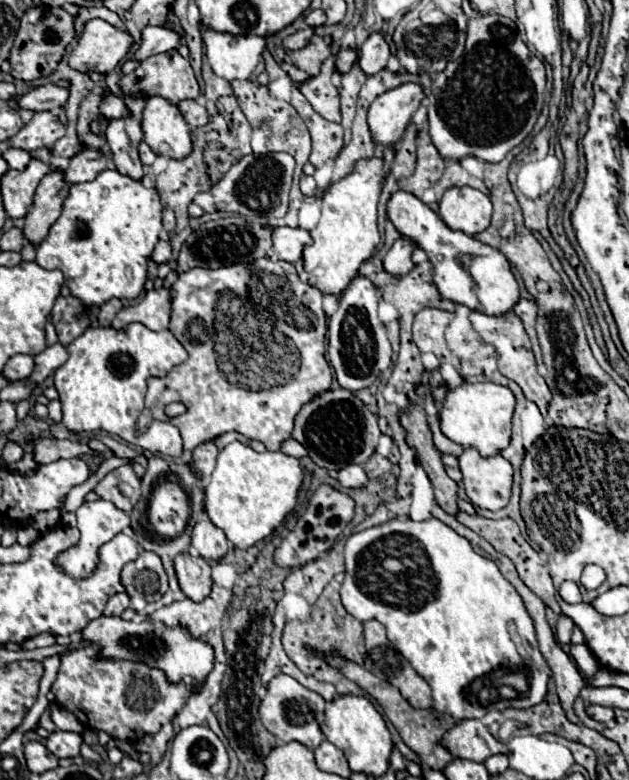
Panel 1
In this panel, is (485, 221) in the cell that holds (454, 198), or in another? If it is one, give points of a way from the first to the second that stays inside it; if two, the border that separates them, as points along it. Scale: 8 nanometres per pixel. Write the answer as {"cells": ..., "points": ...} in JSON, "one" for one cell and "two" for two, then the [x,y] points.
{"cells":"one","points":[[467,208]]}

